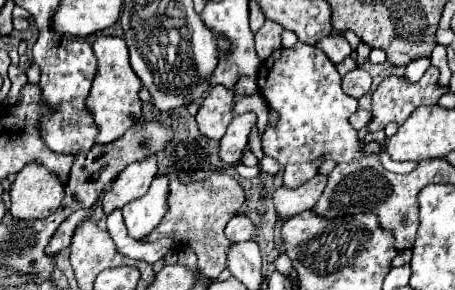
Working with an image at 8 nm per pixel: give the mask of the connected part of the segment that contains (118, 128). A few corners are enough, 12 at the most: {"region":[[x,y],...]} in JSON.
{"region":[[123,38],[93,42],[99,64],[87,110],[95,142],[141,120],[141,80]]}

